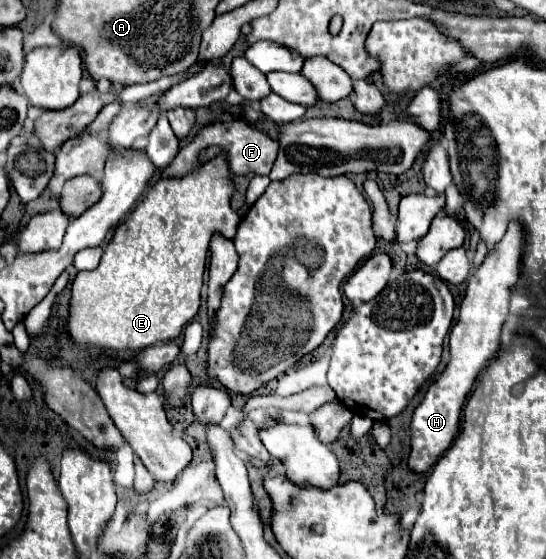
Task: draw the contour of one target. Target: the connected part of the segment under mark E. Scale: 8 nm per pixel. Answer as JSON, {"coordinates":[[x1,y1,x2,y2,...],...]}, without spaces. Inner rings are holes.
{"coordinates":[[220,147,200,151,198,165,180,179,160,179,136,203,128,217,118,225,100,265,94,271,80,271,72,285,70,333,78,345,94,345,114,351,140,351,158,341,176,339,184,325,192,321,200,305,202,275,206,251,214,235,234,239,240,217,232,211,230,199,234,181,230,175,228,155]]}

